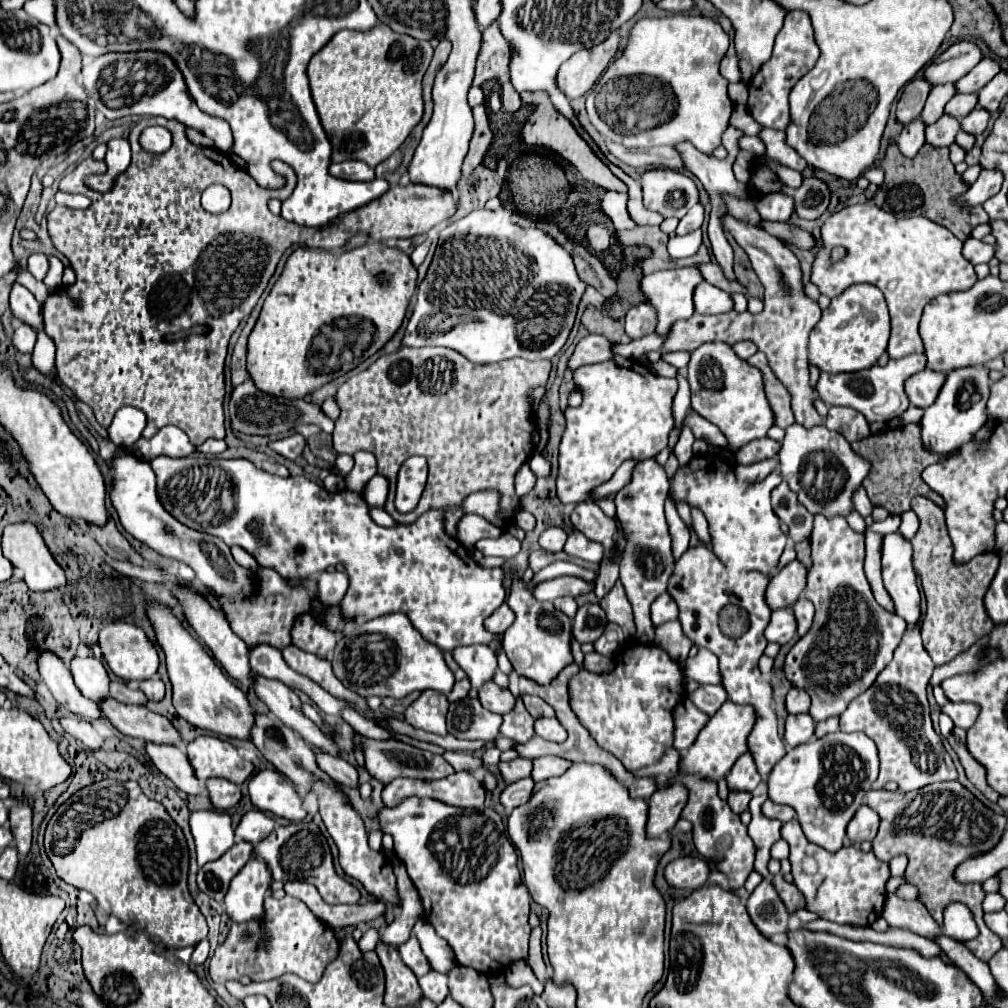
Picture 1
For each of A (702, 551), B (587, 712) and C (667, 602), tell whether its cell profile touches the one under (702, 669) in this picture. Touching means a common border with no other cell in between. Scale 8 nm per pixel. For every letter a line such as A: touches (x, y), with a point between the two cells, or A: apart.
A: touches (716, 657)
B: touches (683, 671)
C: apart

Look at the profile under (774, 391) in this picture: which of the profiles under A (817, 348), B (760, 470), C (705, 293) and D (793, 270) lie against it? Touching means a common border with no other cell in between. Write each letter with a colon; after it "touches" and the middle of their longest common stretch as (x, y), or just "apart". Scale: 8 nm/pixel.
A: apart
B: apart
C: apart
D: touches (780, 383)

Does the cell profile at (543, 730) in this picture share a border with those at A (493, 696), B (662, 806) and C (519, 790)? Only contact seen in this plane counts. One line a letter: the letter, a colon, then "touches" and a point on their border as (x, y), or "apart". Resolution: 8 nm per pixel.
A: apart
B: apart
C: apart

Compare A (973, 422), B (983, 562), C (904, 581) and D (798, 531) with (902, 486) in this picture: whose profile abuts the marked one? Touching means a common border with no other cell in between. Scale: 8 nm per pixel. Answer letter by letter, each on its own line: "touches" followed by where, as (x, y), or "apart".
A: touches (923, 447)
B: touches (929, 498)
C: apart
D: apart

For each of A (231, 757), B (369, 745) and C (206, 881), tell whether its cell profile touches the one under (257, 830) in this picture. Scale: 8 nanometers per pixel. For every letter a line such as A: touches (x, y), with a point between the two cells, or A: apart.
A: apart
B: apart
C: touches (246, 841)

